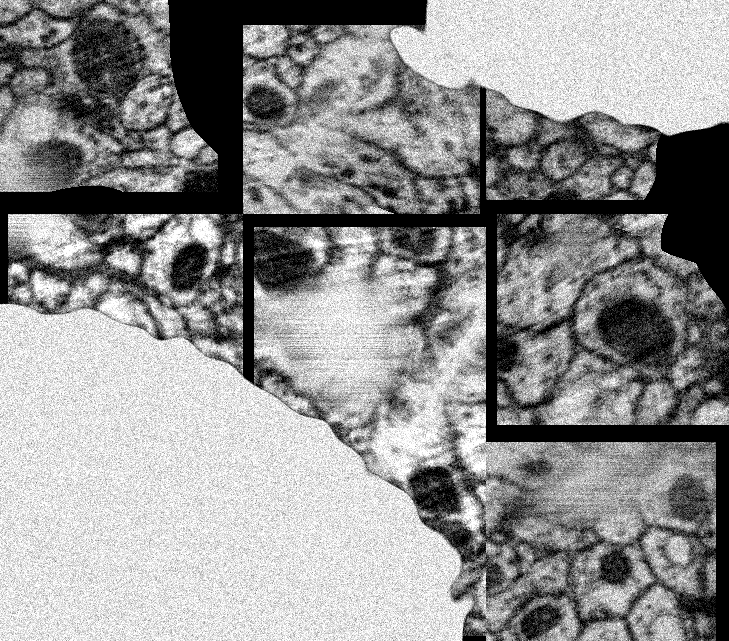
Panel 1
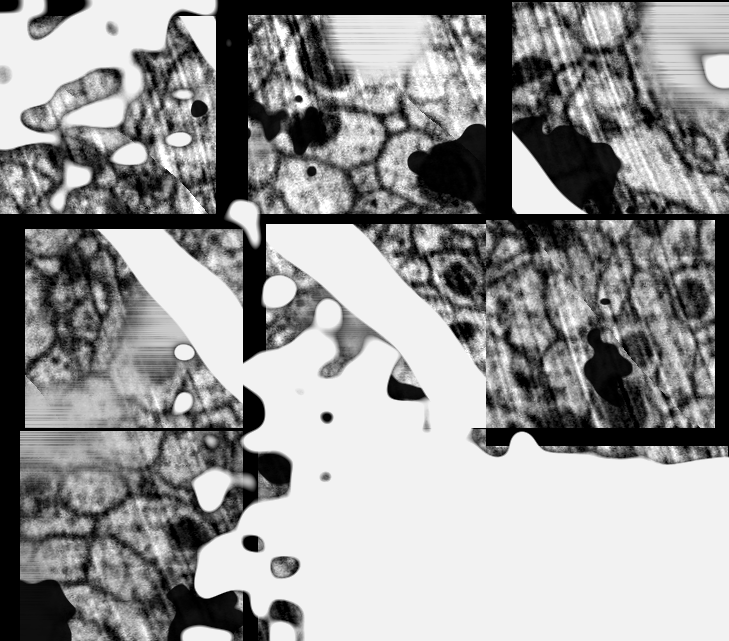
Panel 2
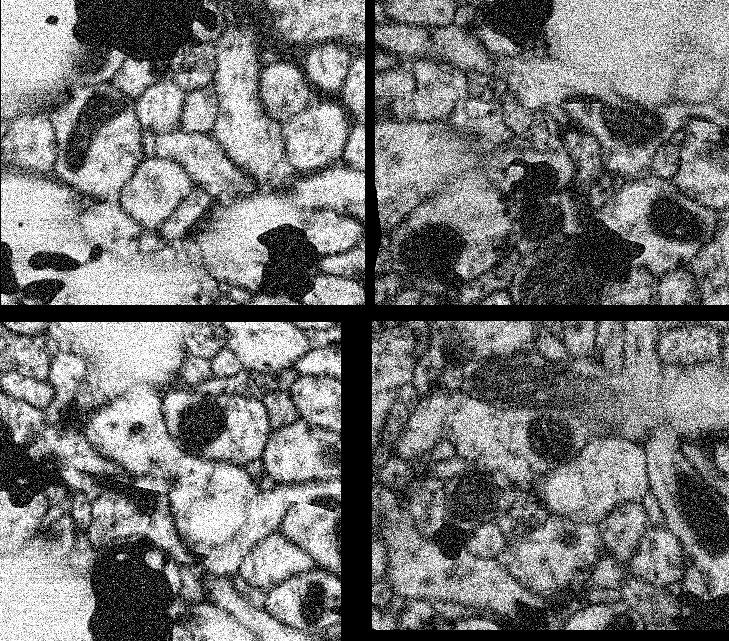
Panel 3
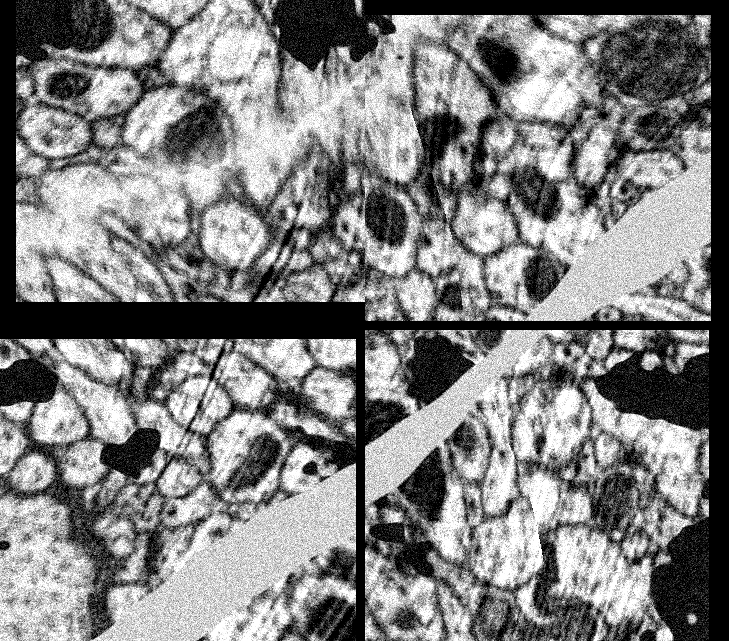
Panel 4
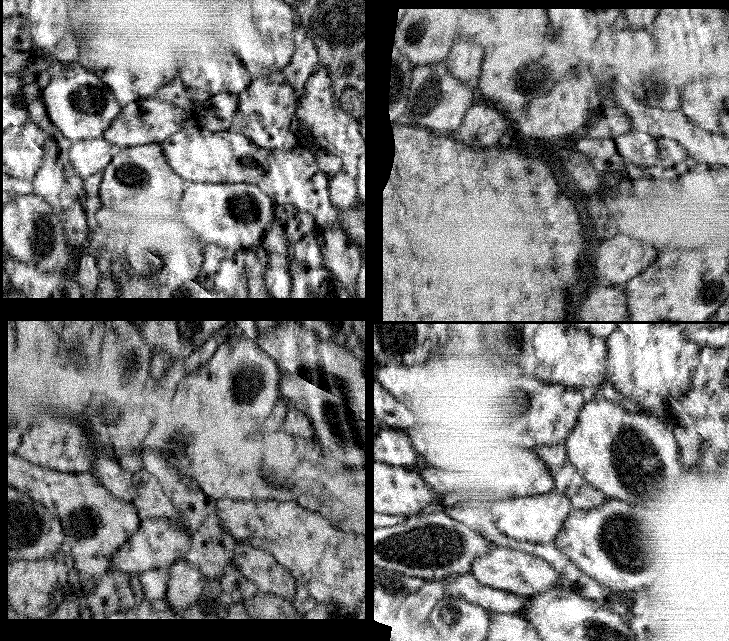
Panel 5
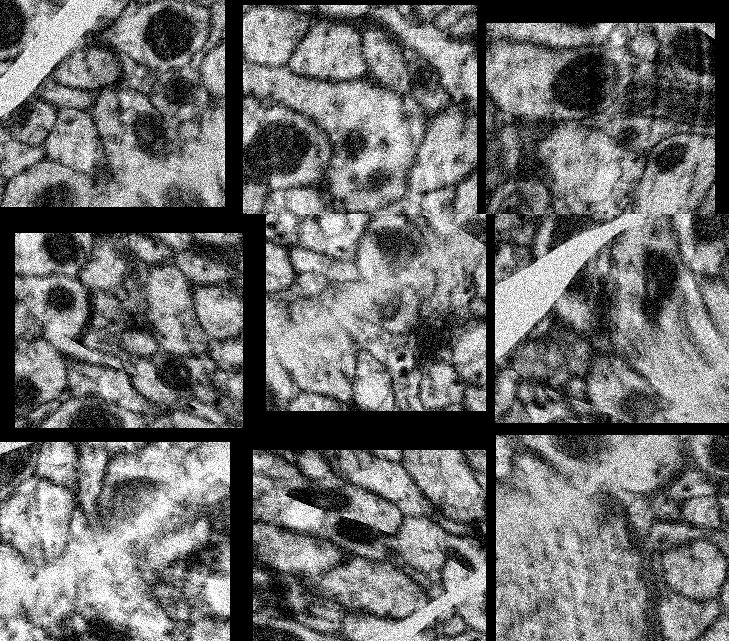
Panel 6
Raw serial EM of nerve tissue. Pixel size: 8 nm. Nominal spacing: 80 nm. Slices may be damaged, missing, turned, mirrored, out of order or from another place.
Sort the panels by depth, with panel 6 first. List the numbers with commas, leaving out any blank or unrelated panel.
6, 5, 1, 2, 4, 3

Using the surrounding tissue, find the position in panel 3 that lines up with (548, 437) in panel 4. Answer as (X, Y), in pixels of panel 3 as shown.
(562, 547)

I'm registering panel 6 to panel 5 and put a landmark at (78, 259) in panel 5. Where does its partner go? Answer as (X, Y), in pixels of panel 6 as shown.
(418, 321)

